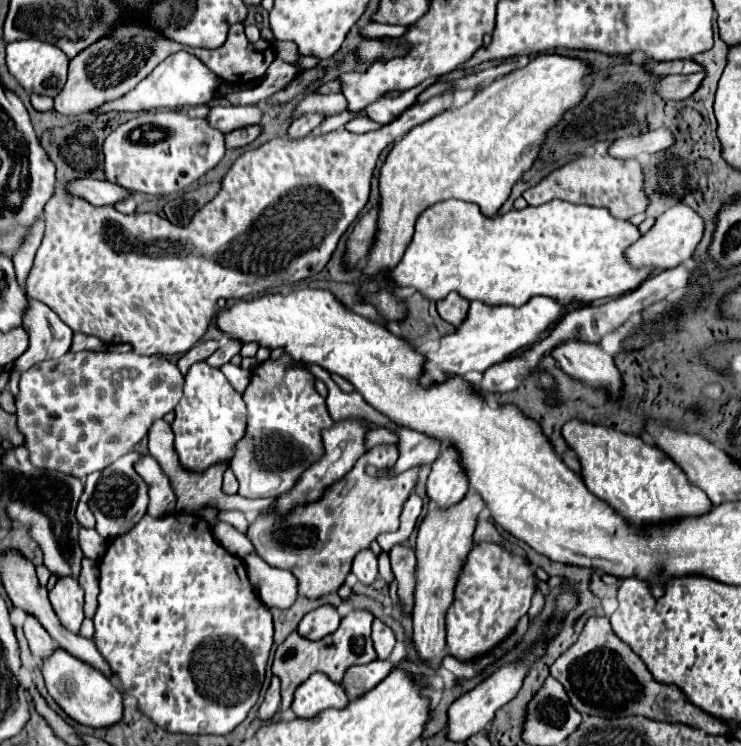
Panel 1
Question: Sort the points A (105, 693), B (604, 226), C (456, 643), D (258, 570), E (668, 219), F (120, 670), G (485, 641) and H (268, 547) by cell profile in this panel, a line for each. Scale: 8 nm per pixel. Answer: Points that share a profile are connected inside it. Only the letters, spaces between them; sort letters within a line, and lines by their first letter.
A
B
C G
D
E
F
H

